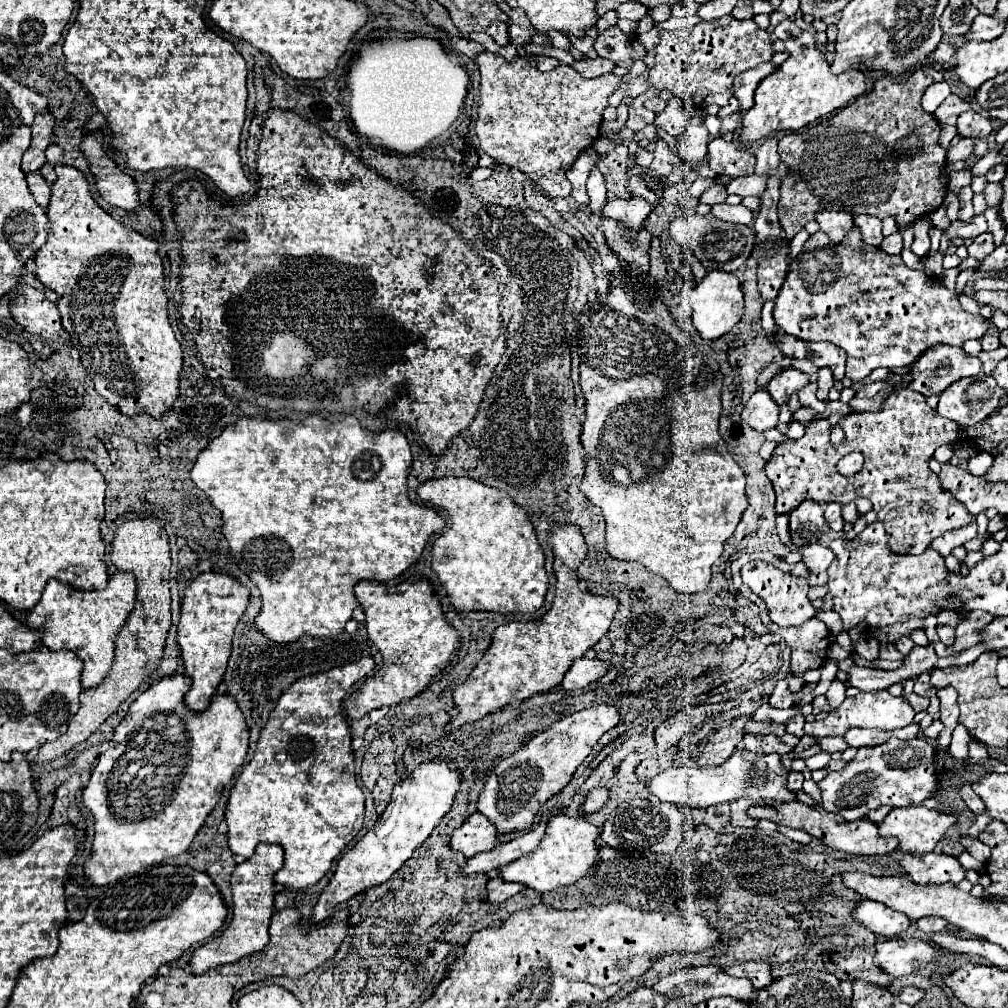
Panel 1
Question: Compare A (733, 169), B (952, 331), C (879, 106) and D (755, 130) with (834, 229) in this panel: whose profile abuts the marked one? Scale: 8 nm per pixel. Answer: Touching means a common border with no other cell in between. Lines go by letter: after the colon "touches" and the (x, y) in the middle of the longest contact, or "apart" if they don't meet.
A: apart
B: touches (842, 238)
C: touches (833, 211)
D: apart

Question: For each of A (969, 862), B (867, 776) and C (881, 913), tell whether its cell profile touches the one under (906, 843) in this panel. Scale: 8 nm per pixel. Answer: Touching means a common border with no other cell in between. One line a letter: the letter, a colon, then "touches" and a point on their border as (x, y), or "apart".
A: apart
B: touches (907, 806)
C: apart

